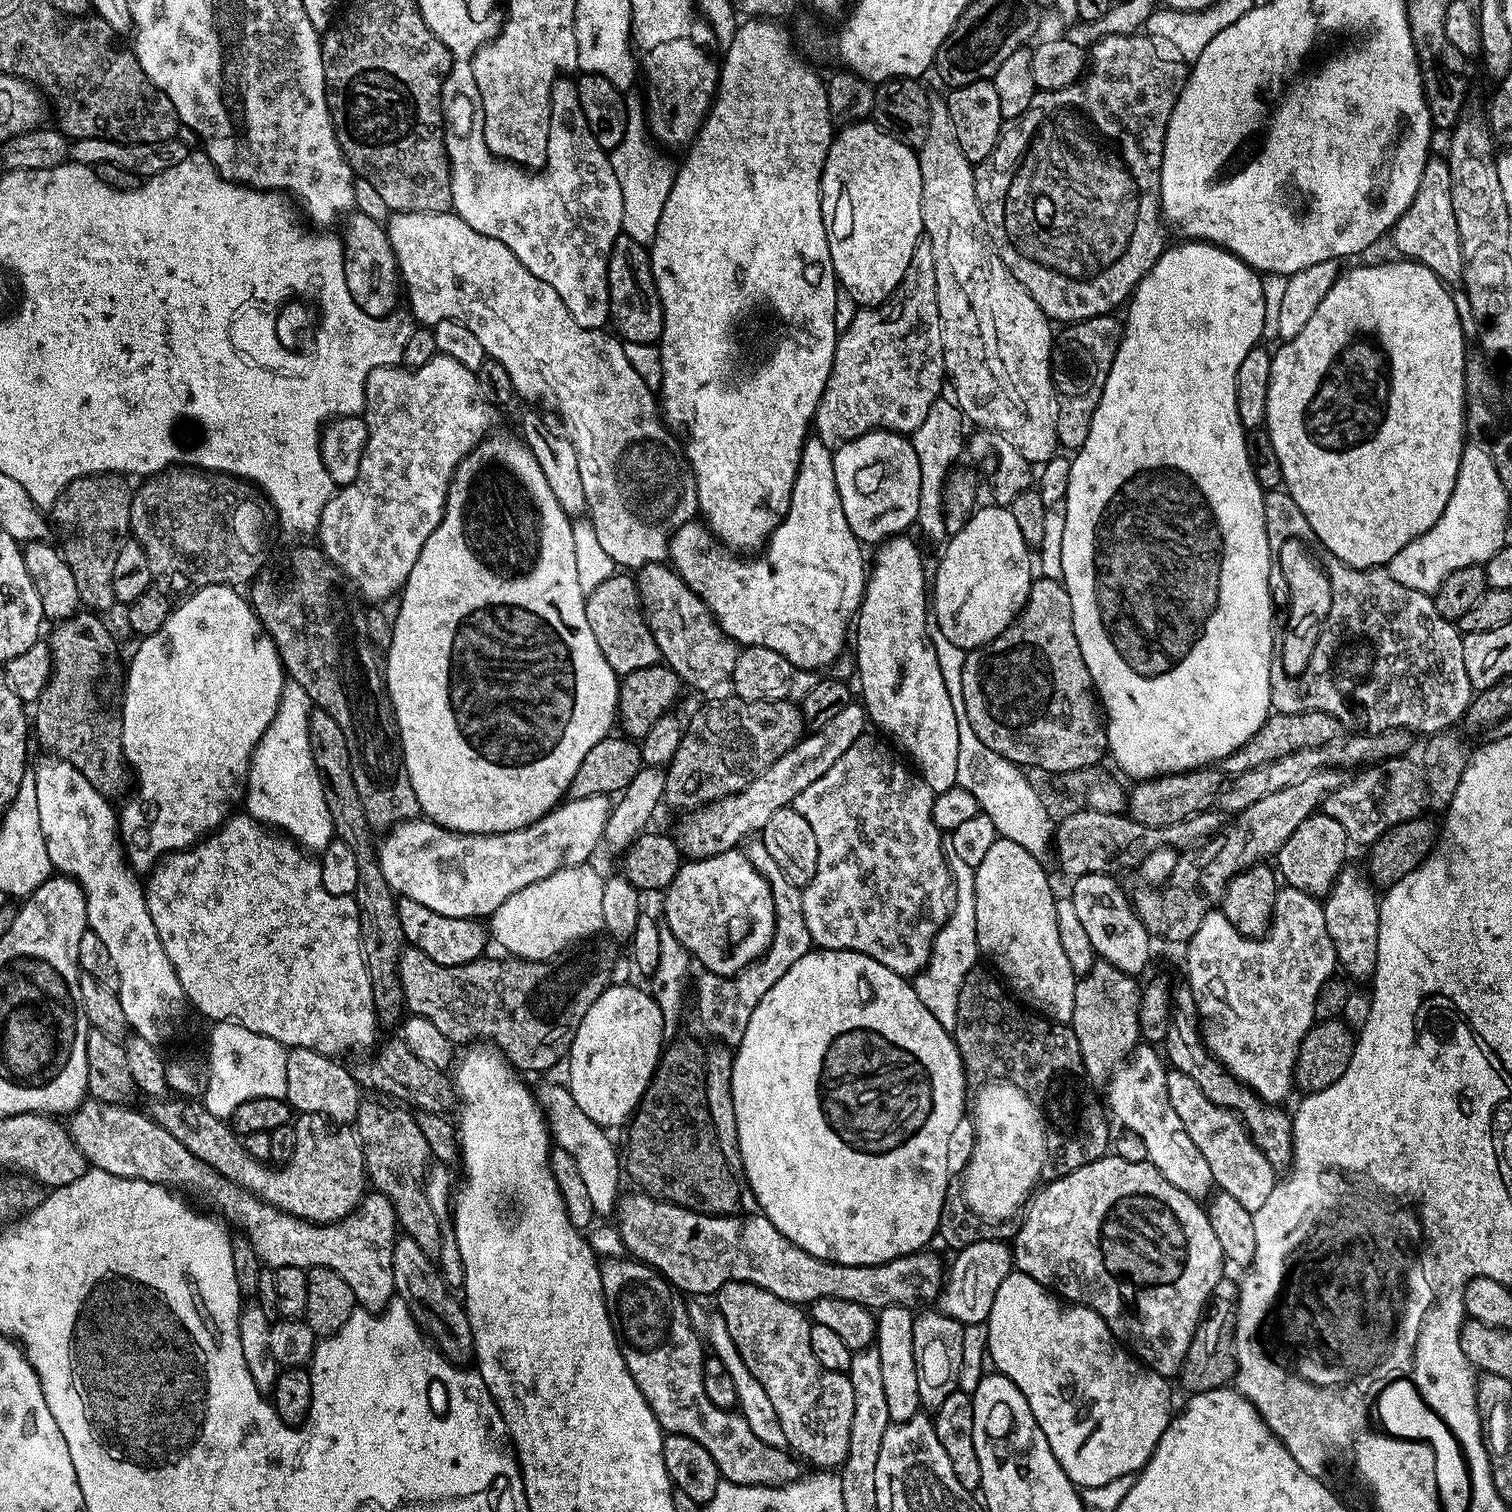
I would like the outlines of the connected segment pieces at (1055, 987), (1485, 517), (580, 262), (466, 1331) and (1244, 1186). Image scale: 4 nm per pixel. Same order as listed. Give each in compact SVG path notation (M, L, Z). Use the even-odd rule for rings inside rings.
M998 838L994 846L990 846L986 858L982 858L980 865L974 870L976 937L981 953L985 957L992 956L996 963L995 971L1031 1011L1046 1016L1057 1024L1068 1024L1074 1014L1074 990L1078 973L1070 966L1070 958L1066 958L1066 950L1062 950L1062 938L1058 938L1057 893L1052 892L1048 872L1040 865L1040 860L1034 853L1036 852L1031 847L1003 838Z
M1465 443L1458 478L1450 502L1446 502L1446 510L1442 510L1442 518L1438 518L1426 534L1398 550L1390 565L1392 576L1402 580L1408 588L1434 594L1454 570L1462 570L1471 564L1483 565L1487 557L1506 543L1508 499L1510 493L1500 477L1495 455L1480 444Z
M561 78L552 87L547 162L541 169L530 171L522 167L519 160L513 162L511 156L496 152L496 148L488 144L488 121L485 119L482 124L449 122L448 132L445 135L445 152L451 170L453 211L480 234L494 234L508 242L514 248L516 258L532 274L542 276L548 285L560 290L560 294L572 308L576 321L586 324L588 329L603 329L610 320L608 255L612 252L612 243L622 235L622 186L618 186L618 178L612 169L609 153L602 146L598 146L587 124L586 114L579 100L577 81ZM548 210L553 212L550 222ZM572 216L582 221L576 223ZM586 218L592 226L592 233L586 229Z
M401 1235L396 1243L392 1245L392 1269L394 1270L394 1286L396 1287L395 1295L403 1300L406 1307L410 1310L410 1314L420 1325L420 1331L428 1337L431 1343L439 1348L440 1353L453 1364L464 1366L473 1359L474 1349L472 1346L472 1331L470 1330L470 1322L468 1315L464 1312L463 1303L454 1293L448 1289L446 1281L440 1277L440 1272L435 1268L433 1257L426 1254L426 1250L422 1250L422 1246L418 1246L418 1242L414 1242L414 1238Z
M1177 1070L1169 1071L1166 1090L1170 1106L1177 1112L1178 1118L1182 1118L1188 1139L1202 1150L1212 1180L1220 1187L1219 1191L1234 1198L1234 1202L1241 1204L1249 1214L1265 1205L1266 1198L1277 1184L1277 1169L1267 1160L1259 1145L1252 1140L1241 1117L1231 1108L1225 1108L1217 1104L1215 1099L1207 1097L1190 1074Z

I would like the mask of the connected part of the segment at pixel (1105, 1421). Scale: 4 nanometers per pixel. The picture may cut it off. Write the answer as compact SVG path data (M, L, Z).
M1011 1271L1007 1278L998 1287L998 1292L994 1296L993 1308L986 1321L986 1352L990 1357L992 1364L999 1375L1010 1378L1018 1390L1030 1402L1030 1410L1042 1430L1046 1434L1046 1442L1050 1442L1050 1450L1054 1450L1054 1458L1062 1466L1062 1470L1068 1475L1072 1483L1081 1489L1098 1488L1107 1489L1110 1482L1114 1482L1119 1476L1132 1476L1139 1473L1140 1469L1147 1464L1152 1456L1152 1451L1158 1446L1162 1434L1170 1427L1170 1421L1173 1419L1172 1413L1172 1388L1167 1379L1159 1376L1154 1369L1141 1362L1127 1347L1121 1345L1120 1341L1113 1336L1112 1331L1108 1329L1108 1324L1098 1315L1093 1308L1087 1308L1085 1304L1073 1304L1065 1302L1061 1297L1053 1294L1049 1289L1044 1288L1030 1278L1025 1272Z

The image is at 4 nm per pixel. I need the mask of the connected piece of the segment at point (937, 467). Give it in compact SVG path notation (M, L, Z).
M941 396L930 406L922 425L910 436L919 466L919 510L916 515L916 526L926 539L937 546L945 543L949 535L944 516L944 484L953 469L952 464L964 450L962 422L964 423L964 416L955 401L951 397Z

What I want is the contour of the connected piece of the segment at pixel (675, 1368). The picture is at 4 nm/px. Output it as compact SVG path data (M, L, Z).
M636 1258L628 1259L630 1260L605 1259L601 1263L604 1301L612 1316L612 1325L620 1343L622 1358L634 1382L638 1382L638 1390L642 1390L654 1410L660 1427L665 1433L681 1432L694 1438L694 1442L702 1442L702 1446L710 1450L710 1458L714 1458L721 1477L730 1483L783 1485L798 1481L802 1476L802 1464L795 1455L789 1454L783 1448L771 1448L766 1442L759 1441L739 1411L719 1408L714 1406L714 1402L710 1402L710 1398L706 1398L706 1386L702 1386L706 1348L702 1340L700 1345L700 1340L696 1337L699 1335L690 1323L689 1309L684 1309L683 1302L679 1300L681 1297L674 1291L673 1285L656 1269Z

